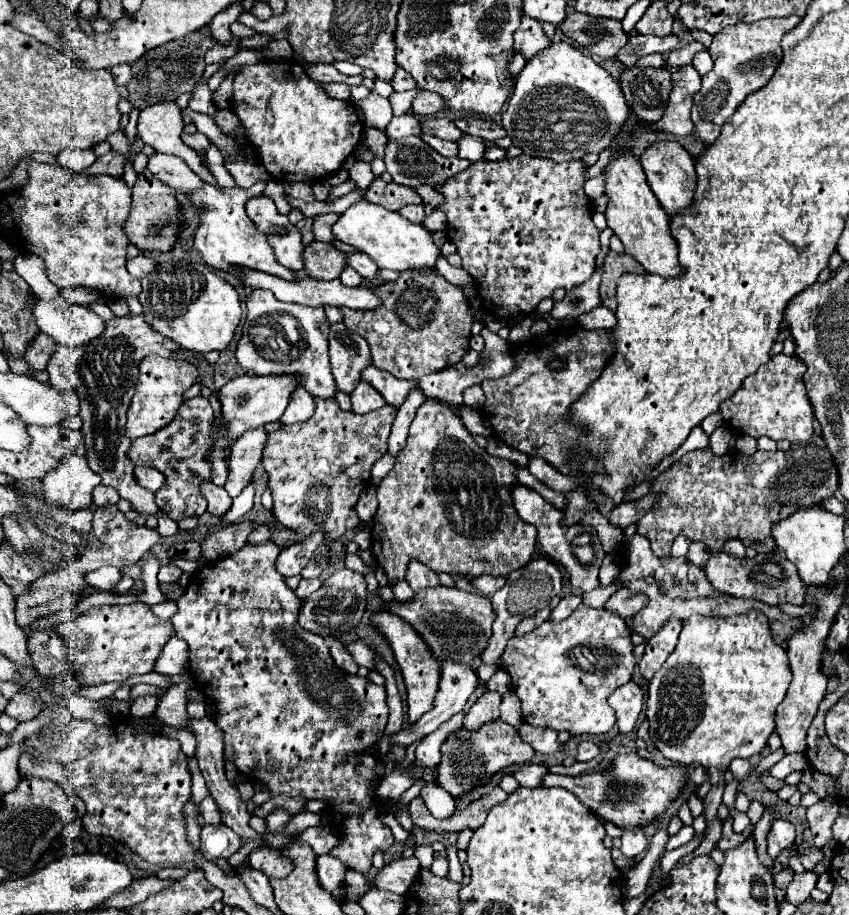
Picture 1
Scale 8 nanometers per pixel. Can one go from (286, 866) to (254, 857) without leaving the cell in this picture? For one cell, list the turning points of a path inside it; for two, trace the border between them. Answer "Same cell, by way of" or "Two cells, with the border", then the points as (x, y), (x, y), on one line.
Same cell, by way of (267, 854)

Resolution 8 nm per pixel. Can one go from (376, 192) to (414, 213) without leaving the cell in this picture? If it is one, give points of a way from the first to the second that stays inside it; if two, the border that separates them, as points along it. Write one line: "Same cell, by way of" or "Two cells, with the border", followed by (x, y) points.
Two cells, with the border (399, 212), (399, 210), (401, 210), (401, 208), (404, 208), (405, 206), (422, 204)

